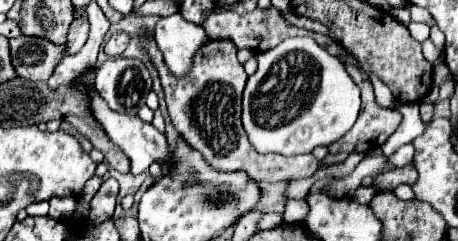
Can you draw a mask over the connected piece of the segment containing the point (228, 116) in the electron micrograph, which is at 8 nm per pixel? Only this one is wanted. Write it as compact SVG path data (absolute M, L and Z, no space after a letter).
M140 31L140 49L148 55L152 65L158 71L158 77L162 81L162 89L166 95L168 115L172 119L172 125L176 131L194 147L200 151L216 171L244 171L254 183L268 181L292 181L292 179L306 179L312 177L318 169L322 169L322 161L318 161L314 155L298 155L298 157L284 157L276 153L260 155L250 145L246 131L240 121L242 113L242 91L246 85L246 71L236 59L236 47L228 39L220 41L206 41L196 53L192 69L184 77L174 77L170 69L166 67L162 59L162 51L156 47L154 37L150 31Z

